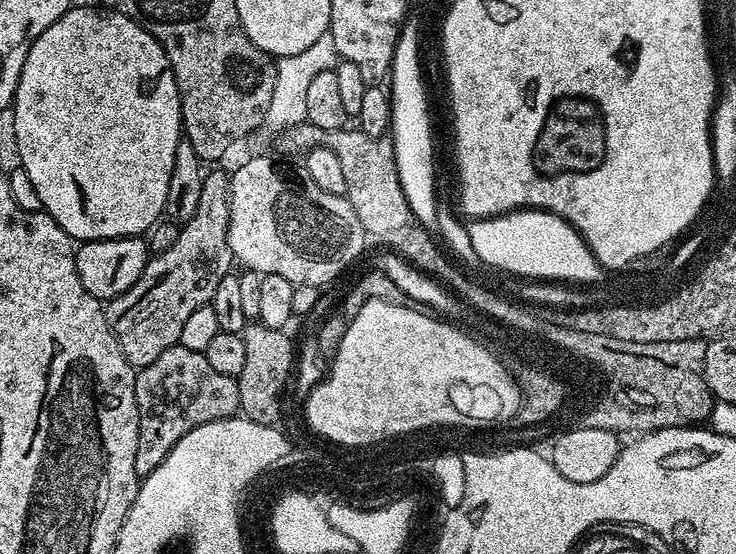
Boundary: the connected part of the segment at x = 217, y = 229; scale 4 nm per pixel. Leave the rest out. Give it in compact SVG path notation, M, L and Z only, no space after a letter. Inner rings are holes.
M211 172L202 182L202 198L198 198L198 210L181 227L178 238L166 250L155 253L142 270L138 282L121 296L107 301L108 325L118 342L126 362L139 370L150 366L158 354L179 345L182 326L194 310L203 304L211 304L218 282L229 275L234 257L228 249L229 173Z

